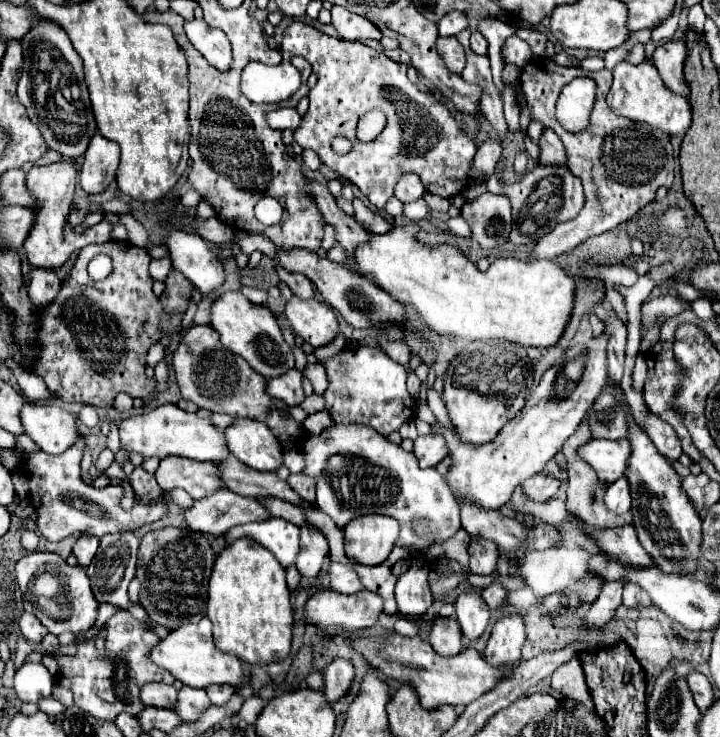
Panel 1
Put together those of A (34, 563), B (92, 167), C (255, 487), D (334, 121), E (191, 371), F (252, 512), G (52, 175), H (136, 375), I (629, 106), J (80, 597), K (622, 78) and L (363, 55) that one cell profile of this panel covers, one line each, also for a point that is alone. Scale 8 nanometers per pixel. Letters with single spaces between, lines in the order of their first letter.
A J
B
C
D L
E
F
G
H
I K

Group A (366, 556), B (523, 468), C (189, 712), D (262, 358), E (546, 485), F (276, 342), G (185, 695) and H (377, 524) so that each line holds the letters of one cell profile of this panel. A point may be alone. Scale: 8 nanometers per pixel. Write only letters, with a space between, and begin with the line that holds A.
A H
B
C G
D F
E

